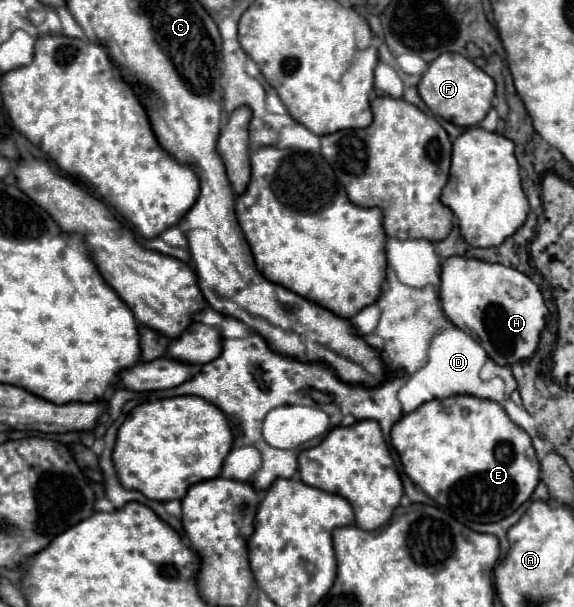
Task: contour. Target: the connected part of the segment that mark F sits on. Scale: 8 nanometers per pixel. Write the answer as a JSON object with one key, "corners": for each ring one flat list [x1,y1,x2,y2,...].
{"corners":[[445,52,437,60,433,60,417,88,419,88,419,96,435,116,441,116,463,128,477,126,487,116,491,108,491,100,495,96,493,78,485,74,481,68,477,68,465,56,453,52]]}

